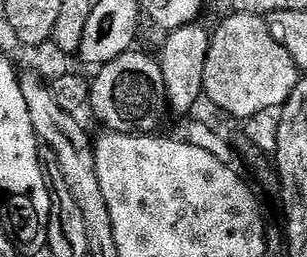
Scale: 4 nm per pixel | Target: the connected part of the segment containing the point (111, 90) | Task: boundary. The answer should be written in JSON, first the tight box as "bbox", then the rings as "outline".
{"bbox":[89,48,168,135],"outline":[[[135,48],[124,56],[116,56],[108,65],[102,67],[98,78],[93,79],[90,87],[89,109],[102,122],[107,122],[114,132],[133,132],[135,134],[153,135],[154,130],[168,115],[166,101],[166,85],[164,72],[160,72],[160,64],[152,53],[141,54]]]}

